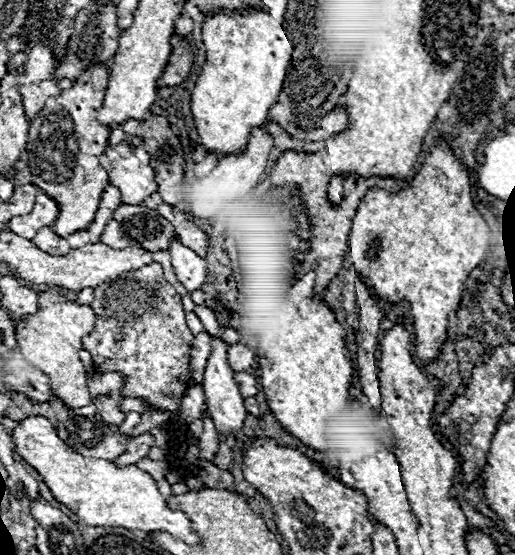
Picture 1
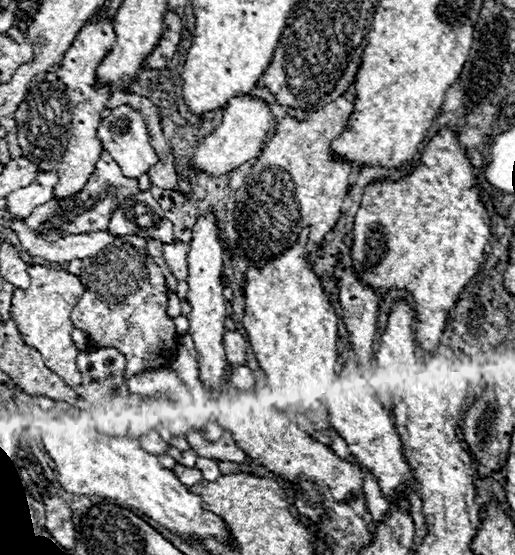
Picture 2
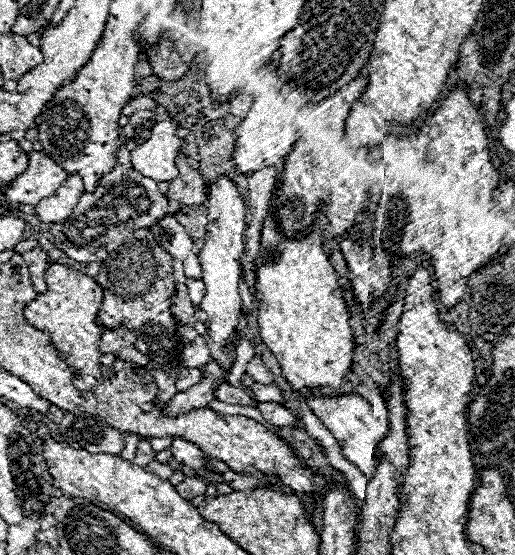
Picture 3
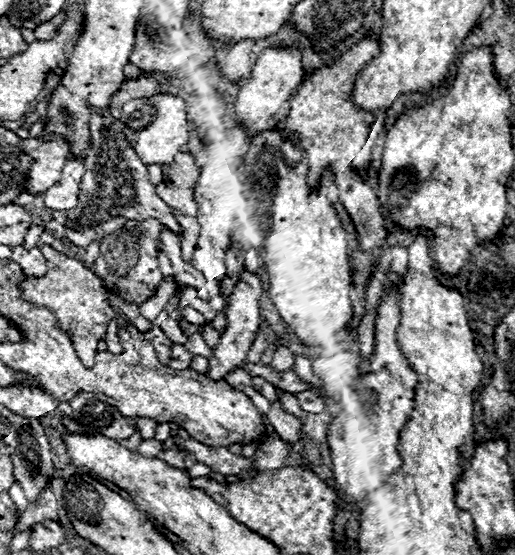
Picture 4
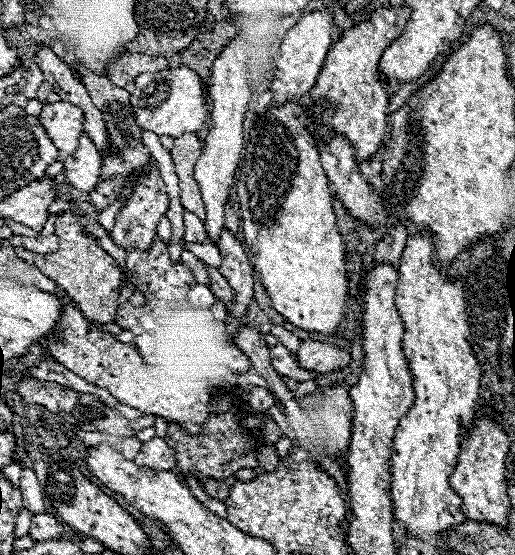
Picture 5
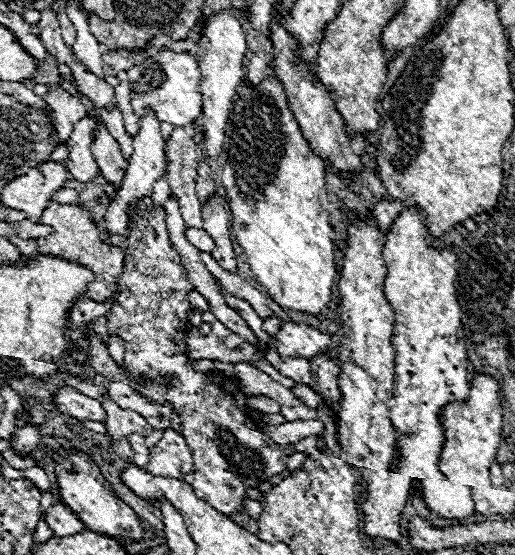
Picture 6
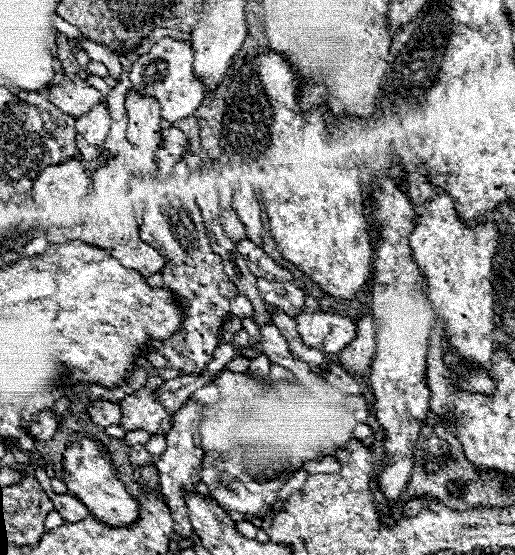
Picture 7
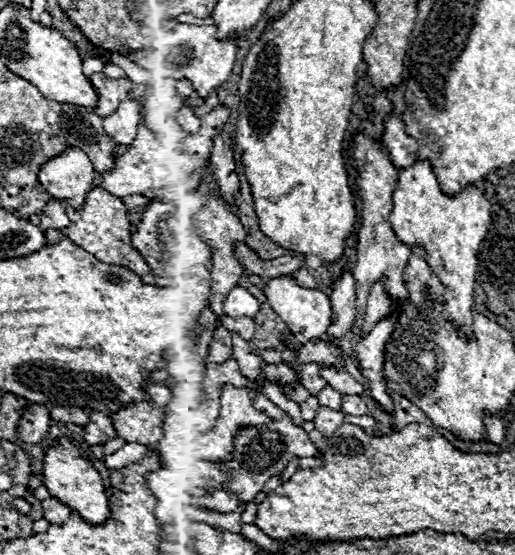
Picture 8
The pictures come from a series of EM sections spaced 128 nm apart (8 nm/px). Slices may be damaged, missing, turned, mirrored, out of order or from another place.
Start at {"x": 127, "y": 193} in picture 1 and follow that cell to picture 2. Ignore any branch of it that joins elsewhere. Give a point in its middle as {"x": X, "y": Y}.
{"x": 123, "y": 135}

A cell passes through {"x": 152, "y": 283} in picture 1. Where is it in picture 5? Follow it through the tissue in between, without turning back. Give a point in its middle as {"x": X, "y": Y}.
{"x": 136, "y": 227}

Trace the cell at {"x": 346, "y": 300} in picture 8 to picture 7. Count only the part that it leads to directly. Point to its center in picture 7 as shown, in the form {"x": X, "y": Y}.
{"x": 357, "y": 359}

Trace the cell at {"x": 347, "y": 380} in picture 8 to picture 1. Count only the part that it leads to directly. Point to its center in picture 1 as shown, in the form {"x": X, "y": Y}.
{"x": 240, "y": 357}

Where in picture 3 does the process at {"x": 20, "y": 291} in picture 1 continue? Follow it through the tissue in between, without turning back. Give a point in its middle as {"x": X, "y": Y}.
{"x": 36, "y": 258}

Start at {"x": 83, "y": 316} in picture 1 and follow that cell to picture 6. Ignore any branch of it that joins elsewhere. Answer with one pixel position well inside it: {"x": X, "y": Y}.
{"x": 74, "y": 237}

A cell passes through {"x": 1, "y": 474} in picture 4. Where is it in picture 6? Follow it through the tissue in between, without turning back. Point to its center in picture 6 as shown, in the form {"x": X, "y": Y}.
{"x": 25, "y": 439}

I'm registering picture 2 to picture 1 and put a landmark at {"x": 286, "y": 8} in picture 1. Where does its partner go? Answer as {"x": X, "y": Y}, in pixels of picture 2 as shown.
{"x": 282, "y": 24}

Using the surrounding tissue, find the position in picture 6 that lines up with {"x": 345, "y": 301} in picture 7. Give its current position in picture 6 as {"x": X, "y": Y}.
{"x": 314, "y": 298}

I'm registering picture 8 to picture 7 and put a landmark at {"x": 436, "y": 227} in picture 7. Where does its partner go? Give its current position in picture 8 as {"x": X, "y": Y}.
{"x": 416, "y": 218}

